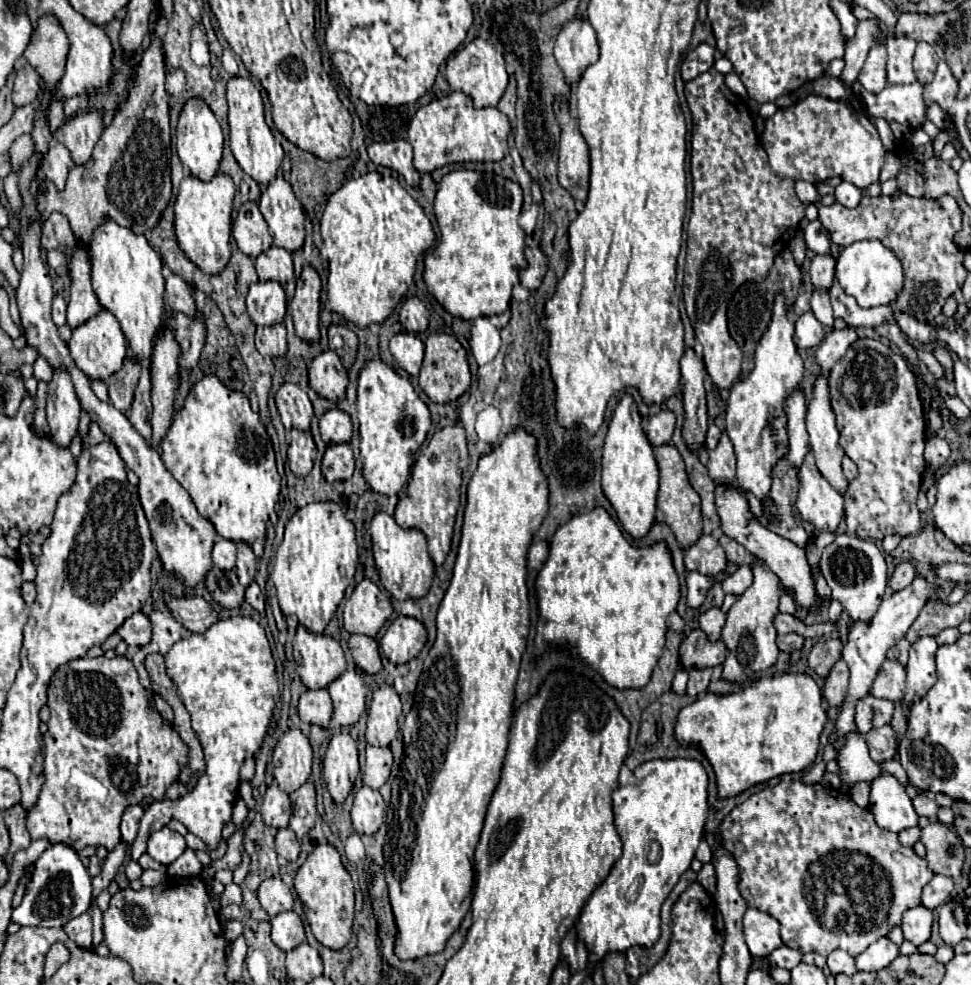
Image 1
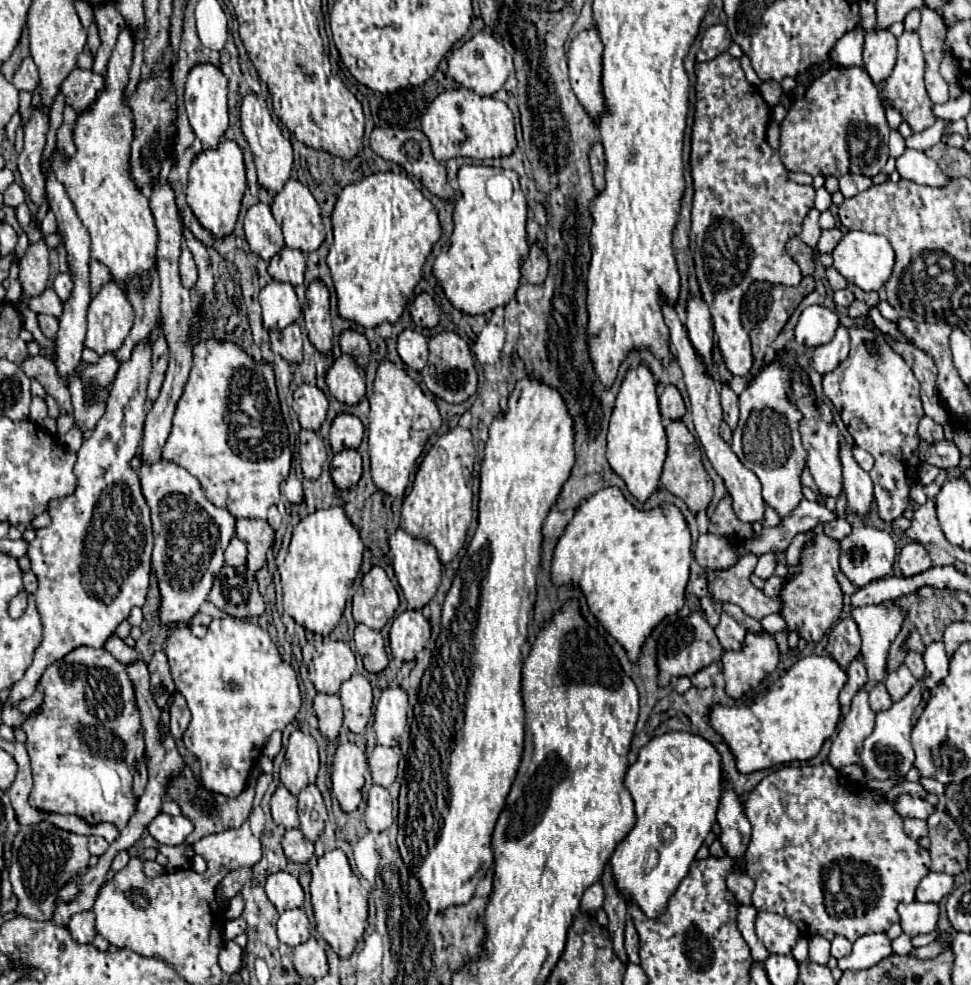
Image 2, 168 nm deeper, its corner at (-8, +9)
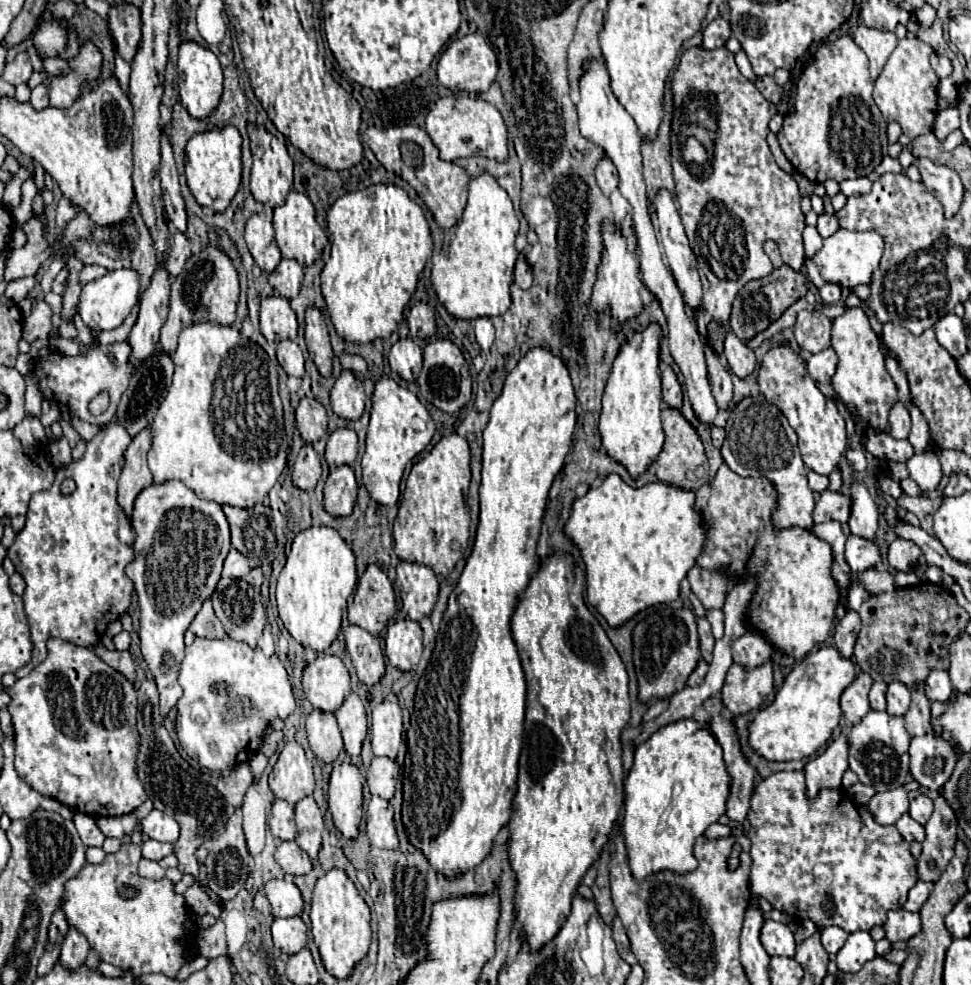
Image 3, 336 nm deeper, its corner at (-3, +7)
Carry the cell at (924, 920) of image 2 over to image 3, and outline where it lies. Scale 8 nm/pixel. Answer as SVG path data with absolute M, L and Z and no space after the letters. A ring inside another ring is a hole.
M897 908L897 910L887 912L887 922L885 922L883 928L885 928L885 934L887 934L885 938L891 940L891 942L909 940L909 938L919 934L921 920L919 920L917 912Z

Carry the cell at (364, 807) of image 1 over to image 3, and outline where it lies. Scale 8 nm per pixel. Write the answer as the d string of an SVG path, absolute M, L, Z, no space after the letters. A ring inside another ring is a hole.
M373 796L367 806L367 836L377 848L397 848L399 844L393 826L393 808L379 796Z

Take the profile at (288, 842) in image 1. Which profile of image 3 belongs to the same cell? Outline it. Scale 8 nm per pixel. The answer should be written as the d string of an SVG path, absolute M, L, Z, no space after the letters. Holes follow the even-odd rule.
M287 840L287 842L279 844L279 848L275 852L275 860L279 862L279 866L287 874L299 876L299 874L311 872L311 858L293 840Z

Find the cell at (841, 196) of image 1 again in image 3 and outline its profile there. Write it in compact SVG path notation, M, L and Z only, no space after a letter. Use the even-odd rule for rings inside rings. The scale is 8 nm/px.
M855 178L855 180L843 180L839 184L841 192L845 196L857 196L857 194L867 194L871 190L871 180L869 178Z

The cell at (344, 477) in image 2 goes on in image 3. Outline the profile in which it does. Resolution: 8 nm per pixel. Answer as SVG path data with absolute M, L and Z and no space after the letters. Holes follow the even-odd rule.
M337 466L325 482L325 510L333 516L349 516L357 500L357 482L351 466Z

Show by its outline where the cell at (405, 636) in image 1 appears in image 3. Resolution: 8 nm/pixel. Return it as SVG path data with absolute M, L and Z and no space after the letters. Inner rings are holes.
M399 618L387 628L385 654L399 670L413 670L423 652L423 630L419 622Z

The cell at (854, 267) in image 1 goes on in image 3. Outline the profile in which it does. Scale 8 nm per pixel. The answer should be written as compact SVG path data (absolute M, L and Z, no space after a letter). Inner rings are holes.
M839 228L833 236L823 240L823 248L815 254L813 262L817 264L821 276L827 282L837 282L841 286L869 286L873 272L879 268L879 260L883 254L883 238L877 232L851 232Z

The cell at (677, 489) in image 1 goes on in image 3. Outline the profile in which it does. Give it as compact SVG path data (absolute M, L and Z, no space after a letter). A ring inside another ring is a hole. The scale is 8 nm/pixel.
M665 408L661 412L663 418L663 430L665 430L665 446L655 462L655 476L663 484L679 486L683 490L699 490L703 484L709 482L709 464L703 452L703 444L697 436L697 432L691 428L691 424L681 416L679 410Z

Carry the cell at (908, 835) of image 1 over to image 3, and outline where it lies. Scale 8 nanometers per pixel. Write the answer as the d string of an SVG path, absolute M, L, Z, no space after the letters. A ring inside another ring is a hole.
M903 814L895 826L897 826L899 834L901 834L907 842L913 842L913 840L923 842L923 838L925 838L925 828L923 828L919 822L911 820L909 814Z

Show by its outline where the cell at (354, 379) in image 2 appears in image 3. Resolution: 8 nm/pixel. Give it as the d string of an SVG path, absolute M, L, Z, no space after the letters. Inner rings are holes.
M343 370L341 376L335 380L331 388L331 408L341 418L347 420L361 418L365 408L365 392L363 392L363 382L359 386L353 372Z

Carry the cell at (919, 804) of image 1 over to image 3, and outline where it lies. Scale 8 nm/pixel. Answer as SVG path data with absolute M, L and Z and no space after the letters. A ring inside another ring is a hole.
M899 786L895 790L879 792L867 802L867 808L871 808L871 814L879 824L895 824L909 810L907 790Z

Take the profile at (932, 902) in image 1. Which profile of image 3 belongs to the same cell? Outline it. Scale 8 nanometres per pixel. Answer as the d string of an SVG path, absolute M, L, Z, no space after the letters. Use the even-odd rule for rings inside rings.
M919 880L911 890L909 890L909 898L907 898L907 904L903 906L905 910L909 912L919 912L919 908L925 904L929 892L933 890L933 882L923 882Z

